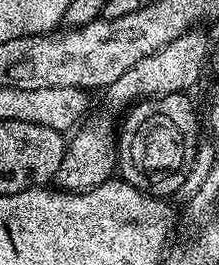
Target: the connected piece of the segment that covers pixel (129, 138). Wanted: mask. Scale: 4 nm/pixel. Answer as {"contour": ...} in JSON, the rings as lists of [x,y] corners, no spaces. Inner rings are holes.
{"contour":[[[187,92],[161,94],[144,98],[126,111],[127,123],[117,130],[117,170],[122,181],[161,199],[177,193],[186,184],[199,150],[199,118],[191,96]]]}

